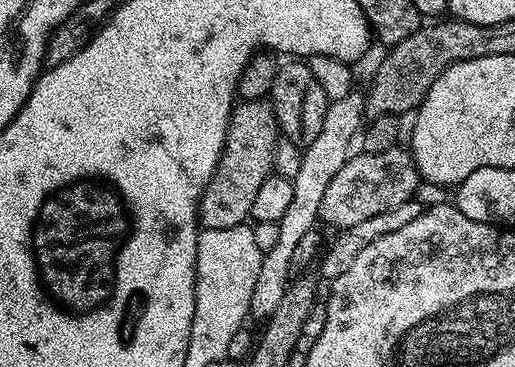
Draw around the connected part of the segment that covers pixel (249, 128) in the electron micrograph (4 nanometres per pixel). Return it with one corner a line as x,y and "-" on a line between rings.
249,99
234,106
217,168
201,194
201,204
197,206
197,217
204,229
230,229
244,224
251,216
251,205
263,181
274,174
273,158
279,128
272,102
262,99

